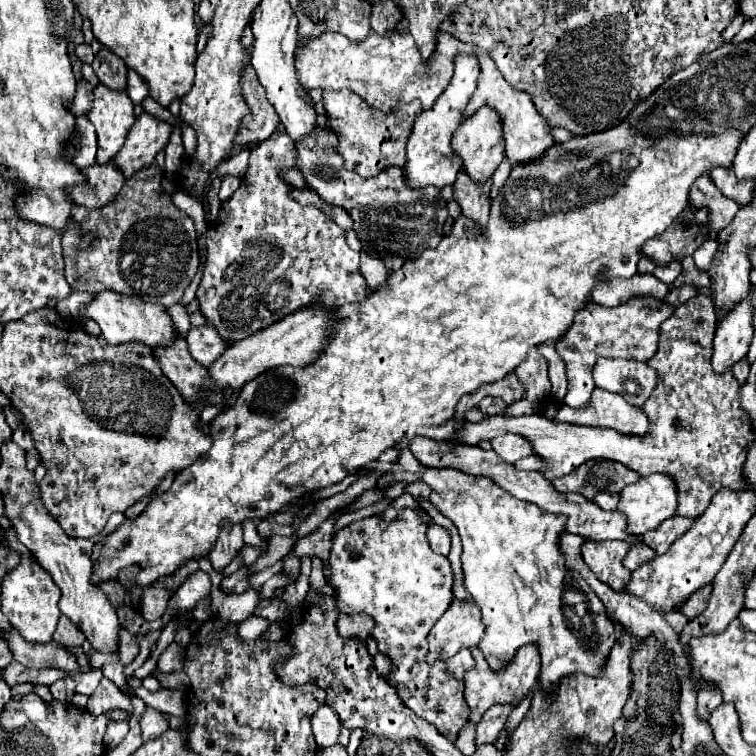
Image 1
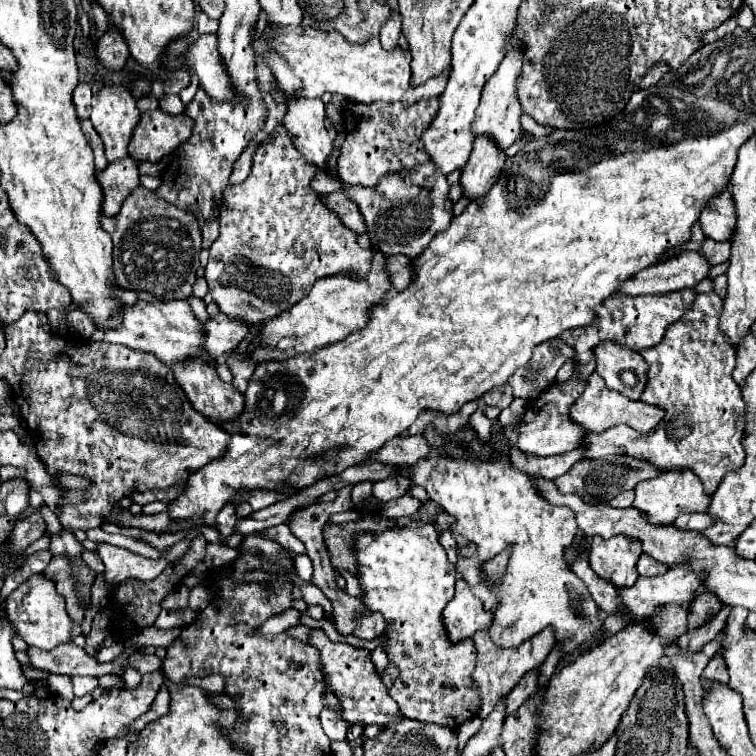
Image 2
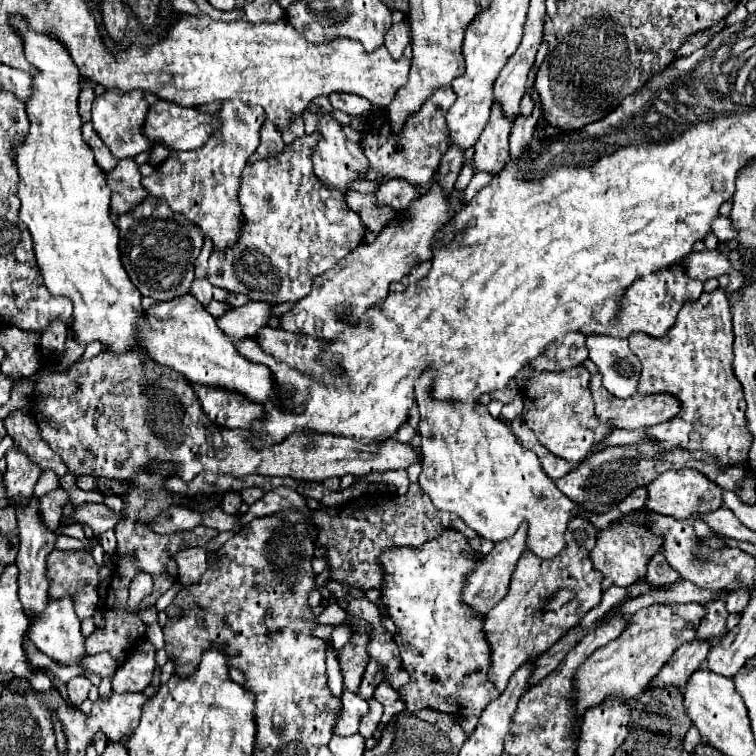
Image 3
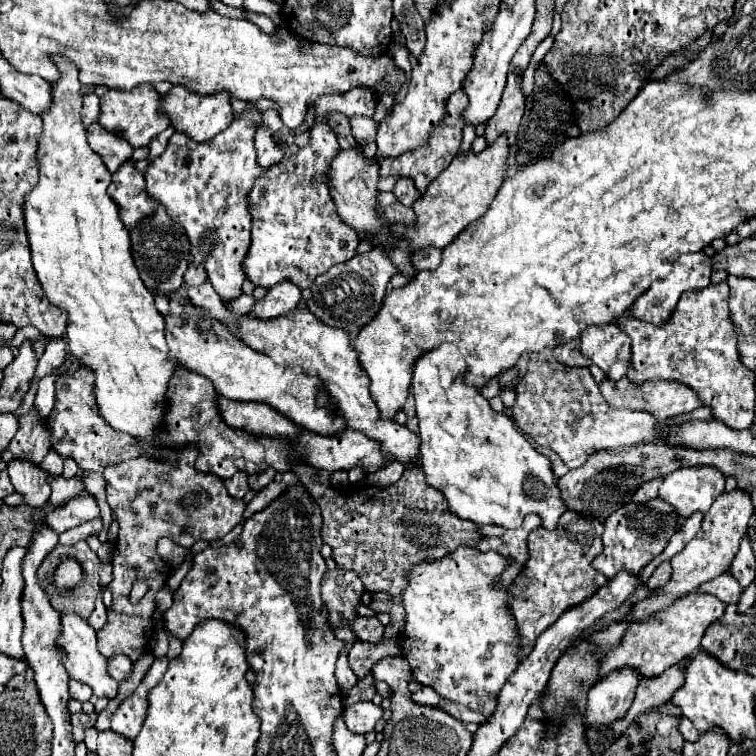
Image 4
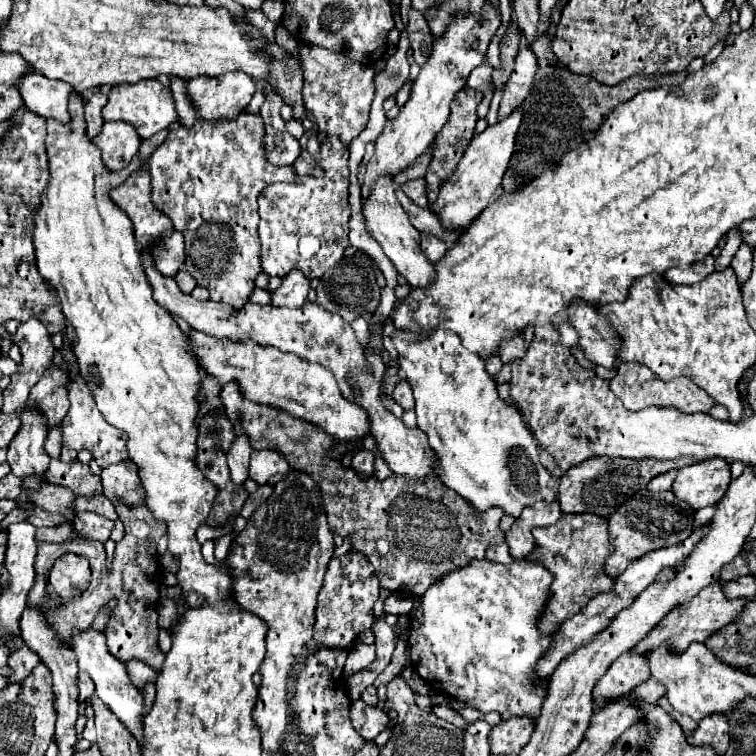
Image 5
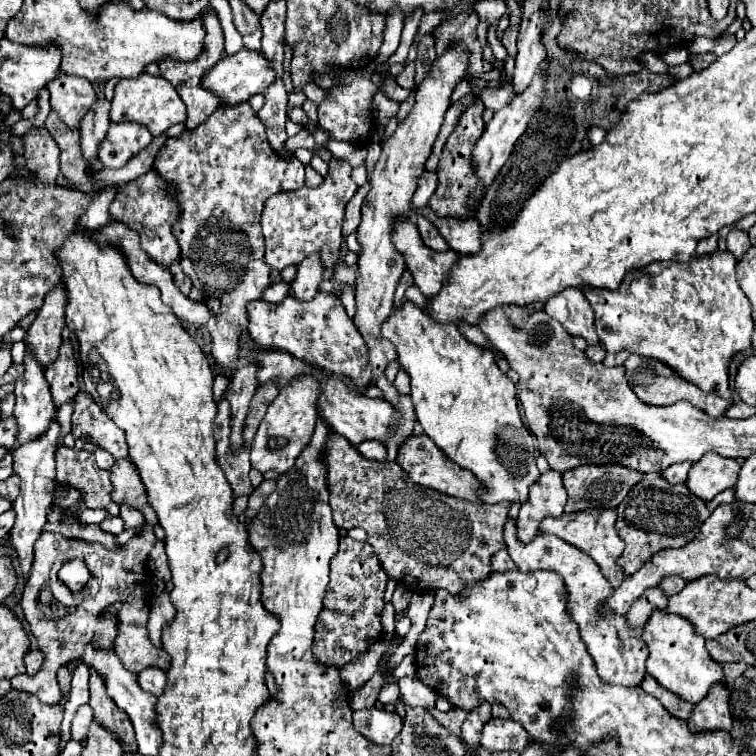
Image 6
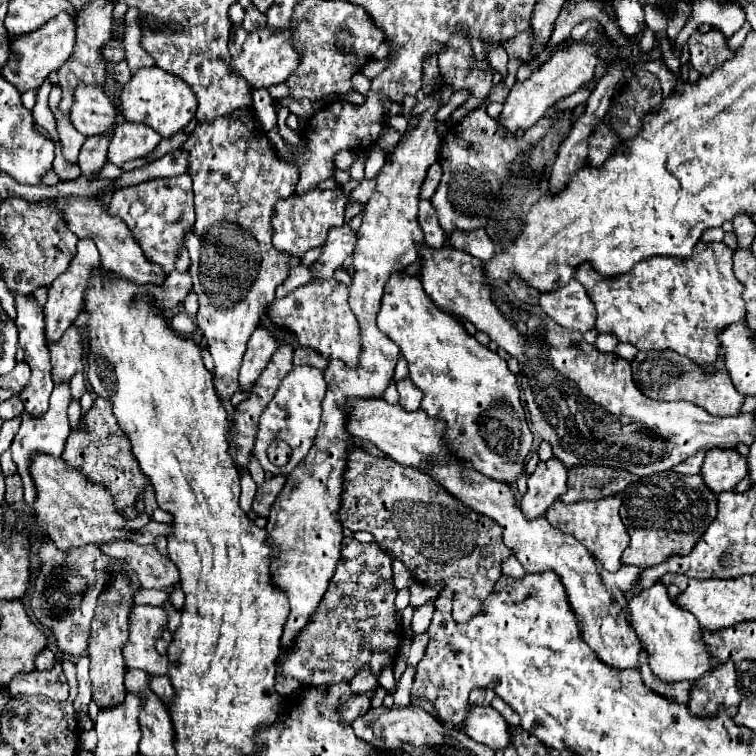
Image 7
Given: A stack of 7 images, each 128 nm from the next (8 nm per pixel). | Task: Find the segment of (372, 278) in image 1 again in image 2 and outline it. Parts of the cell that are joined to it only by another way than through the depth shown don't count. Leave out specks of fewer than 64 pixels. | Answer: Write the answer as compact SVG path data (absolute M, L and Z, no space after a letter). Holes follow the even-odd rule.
M396 254L396 256L388 256L388 266L392 272L392 284L398 292L406 290L412 280L414 280L414 272L412 272L412 260L404 254Z

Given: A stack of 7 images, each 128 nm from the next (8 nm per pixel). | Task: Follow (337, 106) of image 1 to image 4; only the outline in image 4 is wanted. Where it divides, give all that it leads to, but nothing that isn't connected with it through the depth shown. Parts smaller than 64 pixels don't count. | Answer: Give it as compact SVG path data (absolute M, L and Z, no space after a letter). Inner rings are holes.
M464 90L454 92L448 98L448 108L446 108L444 120L432 132L428 144L424 144L424 148L416 148L416 152L408 152L408 156L398 156L396 160L380 160L380 176L408 176L408 178L414 178L416 188L424 194L428 184L444 168L448 168L448 164L454 160L456 154L454 154L452 148L460 148L462 146L462 128L464 128L464 110L466 108L468 108L468 94Z

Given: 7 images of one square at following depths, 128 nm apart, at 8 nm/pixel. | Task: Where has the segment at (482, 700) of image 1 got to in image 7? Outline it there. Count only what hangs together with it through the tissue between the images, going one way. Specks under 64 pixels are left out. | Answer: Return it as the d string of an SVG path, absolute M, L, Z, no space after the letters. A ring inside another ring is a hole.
M620 494L606 496L600 500L580 500L574 504L564 504L562 500L556 500L548 508L546 518L552 526L560 528L562 532L570 532L576 540L580 540L604 564L606 570L614 572L614 568L620 568L620 556L630 544L628 530L620 518L620 504L622 504Z

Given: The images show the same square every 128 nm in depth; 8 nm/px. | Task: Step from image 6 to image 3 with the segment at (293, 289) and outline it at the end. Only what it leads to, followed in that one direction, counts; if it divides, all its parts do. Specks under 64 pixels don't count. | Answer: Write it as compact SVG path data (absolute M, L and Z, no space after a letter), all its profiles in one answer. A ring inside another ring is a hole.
M248 302L246 306L226 312L216 322L220 324L220 330L226 336L232 338L256 336L258 330L268 324L274 308L276 306L272 306L272 302Z

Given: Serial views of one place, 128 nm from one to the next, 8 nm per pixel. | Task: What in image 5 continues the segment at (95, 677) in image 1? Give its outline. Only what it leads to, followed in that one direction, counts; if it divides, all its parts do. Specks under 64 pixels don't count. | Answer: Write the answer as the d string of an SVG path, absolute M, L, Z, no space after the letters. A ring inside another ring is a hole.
M86 672L78 674L78 690L80 690L78 700L82 700L82 702L88 700L94 694L94 684L92 684L92 680L90 680L90 676Z

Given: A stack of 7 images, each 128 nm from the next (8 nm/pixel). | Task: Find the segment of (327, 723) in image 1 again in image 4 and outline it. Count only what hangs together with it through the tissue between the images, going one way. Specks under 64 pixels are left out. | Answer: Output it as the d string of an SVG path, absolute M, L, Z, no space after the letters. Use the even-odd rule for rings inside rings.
M346 644L346 650L340 654L340 660L338 660L338 664L336 664L336 680L338 680L338 684L340 684L342 688L352 688L352 686L358 682L356 674L354 674L354 672L350 670L350 666L348 666L348 658L346 658L348 650L350 650L350 644ZM358 702L344 708L344 722L350 732L366 734L374 732L378 720L382 718L382 708L374 702Z

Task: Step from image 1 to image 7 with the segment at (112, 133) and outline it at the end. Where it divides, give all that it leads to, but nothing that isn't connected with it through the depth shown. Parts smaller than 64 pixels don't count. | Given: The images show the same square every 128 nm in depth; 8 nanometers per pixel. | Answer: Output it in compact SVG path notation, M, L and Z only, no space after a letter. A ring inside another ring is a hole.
M158 66L134 72L132 80L124 86L120 94L120 112L124 114L124 118L128 122L140 122L154 128L156 132L160 132L162 138L184 130L186 124L196 116L196 110L196 92L188 88L188 84L182 78L168 74Z

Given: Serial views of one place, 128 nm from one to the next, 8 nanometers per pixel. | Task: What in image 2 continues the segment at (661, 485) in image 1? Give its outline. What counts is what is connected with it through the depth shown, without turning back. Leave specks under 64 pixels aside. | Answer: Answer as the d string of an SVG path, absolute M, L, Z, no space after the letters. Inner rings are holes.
M666 470L658 478L636 484L634 490L634 508L646 512L652 524L672 524L684 512L708 512L710 506L710 496L704 492L700 478L696 478L692 470Z

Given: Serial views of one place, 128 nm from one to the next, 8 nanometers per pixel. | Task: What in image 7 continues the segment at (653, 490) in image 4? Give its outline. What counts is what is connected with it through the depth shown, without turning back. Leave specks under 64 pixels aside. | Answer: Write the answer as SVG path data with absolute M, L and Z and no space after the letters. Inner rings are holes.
M706 450L696 452L694 456L686 458L686 460L684 460L684 462L680 462L678 466L674 466L674 470L676 470L676 472L680 470L680 474L698 474L698 472L700 472L700 468L702 468L704 454L706 454Z

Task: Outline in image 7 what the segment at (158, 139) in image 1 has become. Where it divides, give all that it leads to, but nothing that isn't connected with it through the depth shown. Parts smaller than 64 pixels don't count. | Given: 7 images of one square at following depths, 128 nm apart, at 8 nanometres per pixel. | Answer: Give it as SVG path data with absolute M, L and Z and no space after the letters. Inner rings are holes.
M264 26L264 28L258 28L256 32L248 34L242 54L232 60L232 70L236 70L240 76L244 76L252 88L268 88L272 84L286 82L286 78L292 72L296 72L300 62L302 62L300 52L296 52L294 40L292 40L292 26L286 26L286 28Z

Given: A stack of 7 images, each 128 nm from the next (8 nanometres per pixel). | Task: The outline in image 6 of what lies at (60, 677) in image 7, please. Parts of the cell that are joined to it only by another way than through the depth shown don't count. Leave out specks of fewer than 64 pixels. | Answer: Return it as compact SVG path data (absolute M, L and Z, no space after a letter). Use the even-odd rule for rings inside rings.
M126 458L116 460L116 464L110 468L110 472L112 472L112 486L114 486L112 500L116 504L134 506L146 516L148 526L138 532L138 540L130 540L116 552L106 550L98 542L66 538L66 536L60 536L54 532L44 532L36 540L34 564L32 564L30 578L24 586L20 604L22 604L22 612L24 612L26 620L30 622L32 634L38 638L40 650L46 652L46 658L44 658L40 672L34 676L28 676L25 673L17 675L10 680L10 683L12 689L33 694L44 704L58 704L62 700L62 686L56 680L58 668L68 664L70 660L80 660L86 644L90 644L90 640L94 636L98 616L102 614L104 608L112 606L114 602L124 602L118 608L120 634L114 644L114 652L120 656L124 668L130 670L132 674L138 674L144 668L168 670L168 654L150 644L148 628L146 628L148 616L150 616L147 598L151 595L151 590L147 587L150 576L146 574L146 562L148 562L148 554L156 542L156 536L150 528L158 522L158 516L156 516L154 508L148 504L144 484L136 472L136 466L130 460L126 460ZM74 558L80 558L86 562L86 566L90 570L90 580L80 592L66 592L68 598L64 598L64 594L62 594L62 598L56 598L52 584L54 582L62 584L62 580L58 578L58 572L60 572L62 564L66 564Z

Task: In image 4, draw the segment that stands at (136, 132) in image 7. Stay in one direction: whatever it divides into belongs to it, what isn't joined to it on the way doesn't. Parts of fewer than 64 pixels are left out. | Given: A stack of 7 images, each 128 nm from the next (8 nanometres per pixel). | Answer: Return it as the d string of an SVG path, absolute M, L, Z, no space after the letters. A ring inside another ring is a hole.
M98 122L88 128L88 144L102 158L102 162L110 172L116 172L126 160L130 160L134 152L132 144L128 144L124 136L106 130Z

